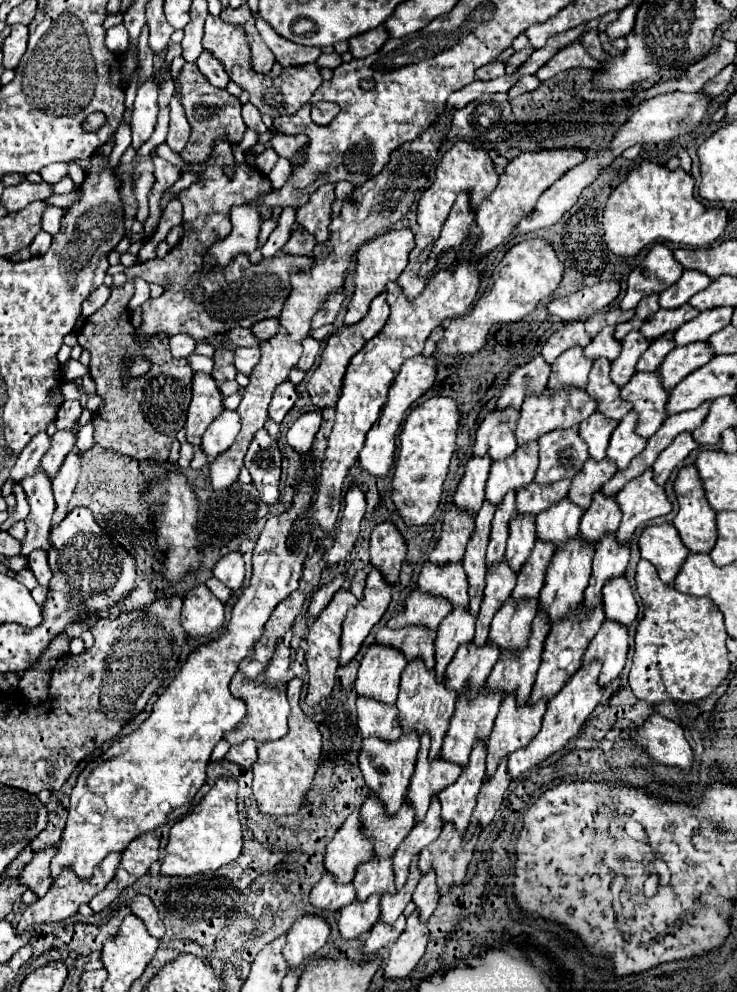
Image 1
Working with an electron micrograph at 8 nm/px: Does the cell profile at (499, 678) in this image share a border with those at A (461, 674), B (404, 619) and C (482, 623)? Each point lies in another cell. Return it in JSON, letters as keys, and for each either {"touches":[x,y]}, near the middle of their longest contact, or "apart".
{"A":{"touches":[491,670]},"B":"apart","C":"apart"}

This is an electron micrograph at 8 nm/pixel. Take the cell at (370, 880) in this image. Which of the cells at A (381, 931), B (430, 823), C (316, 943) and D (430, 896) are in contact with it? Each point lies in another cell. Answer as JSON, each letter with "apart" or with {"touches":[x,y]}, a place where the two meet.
{"A":"apart","B":{"touches":[394,873]},"C":"apart","D":"apart"}

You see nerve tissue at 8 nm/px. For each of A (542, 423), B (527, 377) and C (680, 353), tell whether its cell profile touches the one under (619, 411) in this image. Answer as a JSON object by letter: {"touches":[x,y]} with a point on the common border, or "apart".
{"A":{"touches":[592,398]},"B":"apart","C":"apart"}

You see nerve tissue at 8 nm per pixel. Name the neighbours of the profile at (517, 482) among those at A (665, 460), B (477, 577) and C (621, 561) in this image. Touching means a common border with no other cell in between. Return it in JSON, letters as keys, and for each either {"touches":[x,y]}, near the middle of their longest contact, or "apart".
{"A":"apart","B":{"touches":[490,502]},"C":"apart"}

